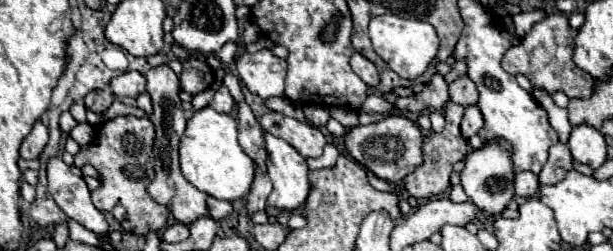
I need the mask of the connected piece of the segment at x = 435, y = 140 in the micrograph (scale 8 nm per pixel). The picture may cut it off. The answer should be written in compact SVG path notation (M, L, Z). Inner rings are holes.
M447 102L447 106L443 110L445 110L445 120L447 120L445 130L441 134L435 134L435 132L429 134L429 138L423 142L423 164L417 166L405 178L405 188L409 190L411 196L415 196L419 200L445 192L451 186L449 184L449 176L451 176L453 164L459 162L459 160L465 160L465 156L467 156L467 140L463 138L461 128L459 128L465 108L463 106L455 106L455 102Z

